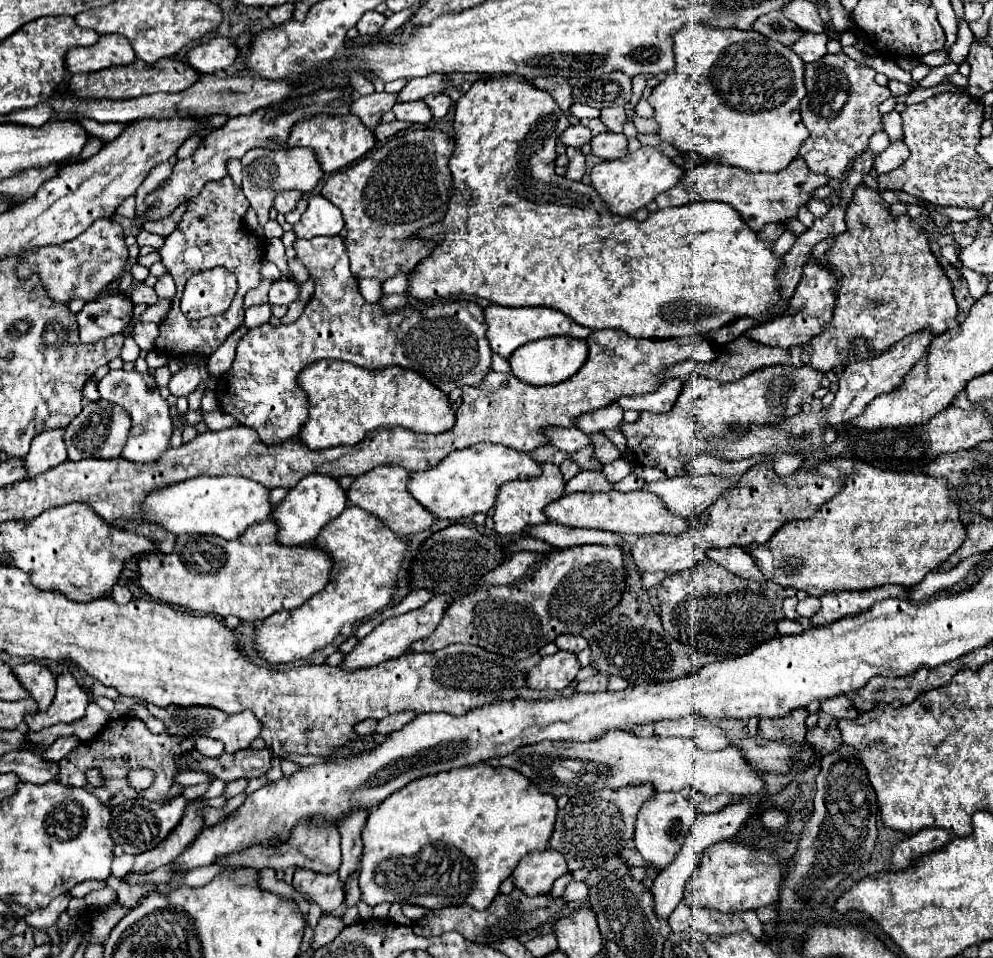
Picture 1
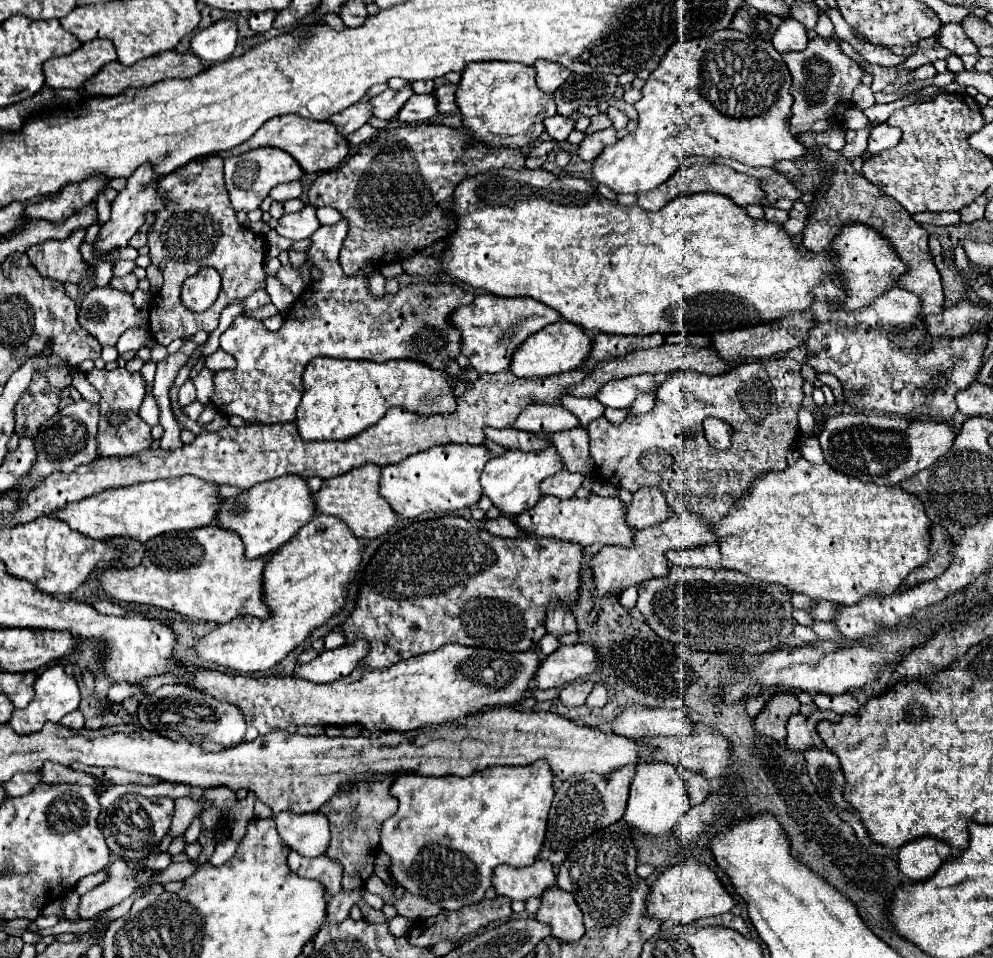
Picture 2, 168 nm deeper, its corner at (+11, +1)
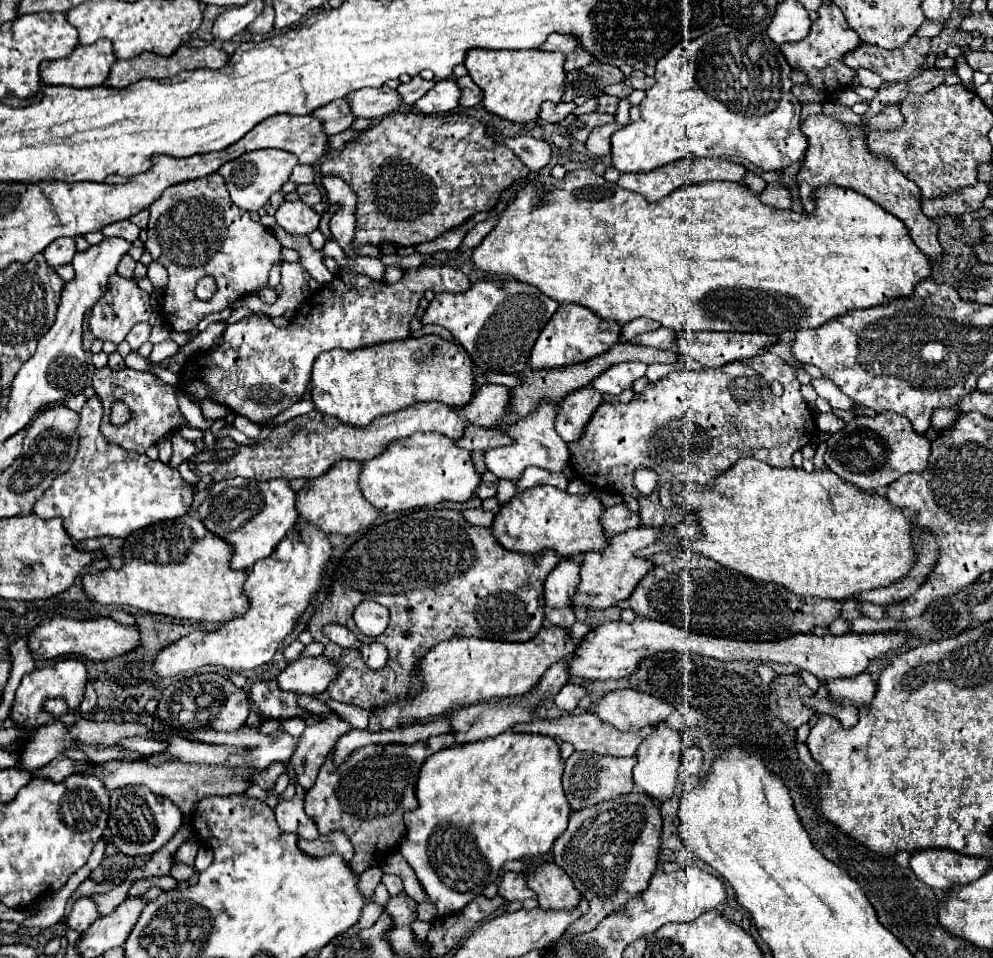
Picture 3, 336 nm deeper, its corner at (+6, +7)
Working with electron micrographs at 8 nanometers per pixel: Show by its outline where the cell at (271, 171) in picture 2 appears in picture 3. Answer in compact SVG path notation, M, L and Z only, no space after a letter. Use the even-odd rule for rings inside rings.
M254 150L254 152L242 154L240 158L226 162L218 172L226 180L232 202L236 206L240 206L242 210L254 212L260 206L264 206L268 202L268 198L282 188L284 182L288 182L292 168L296 164L298 164L298 158L286 150Z

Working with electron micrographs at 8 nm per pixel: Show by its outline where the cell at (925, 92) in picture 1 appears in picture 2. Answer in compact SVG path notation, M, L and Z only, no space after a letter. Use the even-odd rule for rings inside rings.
M941 24L937 40L941 46L949 48L953 55L962 57L977 54L977 46L965 36L961 24Z

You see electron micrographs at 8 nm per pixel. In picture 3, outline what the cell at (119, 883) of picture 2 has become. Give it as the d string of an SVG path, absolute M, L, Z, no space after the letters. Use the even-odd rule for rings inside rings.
M82 896L74 902L74 908L68 916L68 926L74 928L76 932L86 932L88 926L98 918L98 904L94 902L92 896Z

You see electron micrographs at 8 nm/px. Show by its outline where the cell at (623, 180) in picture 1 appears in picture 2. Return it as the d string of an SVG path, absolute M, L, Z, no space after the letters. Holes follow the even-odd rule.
M733 28L717 30L705 38L673 44L659 68L651 72L641 88L643 98L635 102L635 110L639 114L637 130L601 152L601 156L593 162L593 178L595 182L607 184L615 192L637 194L663 184L679 168L685 156L733 158L747 166L771 168L779 160L797 160L805 154L805 146L801 146L789 132L793 104L789 86L789 70L773 44L759 38L749 38Z

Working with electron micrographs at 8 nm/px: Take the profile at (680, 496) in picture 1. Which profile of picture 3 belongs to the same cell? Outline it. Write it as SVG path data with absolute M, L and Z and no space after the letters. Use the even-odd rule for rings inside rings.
M618 504L618 506L612 506L612 508L604 510L602 526L612 536L612 534L620 534L620 532L624 532L628 528L642 526L642 520L640 520L638 512L628 510L626 504Z

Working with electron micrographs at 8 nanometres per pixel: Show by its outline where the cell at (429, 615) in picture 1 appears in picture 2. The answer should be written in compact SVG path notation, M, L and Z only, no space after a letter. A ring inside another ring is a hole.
M357 640L357 644L349 646L339 646L335 650L321 652L315 660L299 666L293 674L297 678L315 682L315 684L329 684L335 680L341 680L357 668L359 660L369 652L369 642L367 640Z

